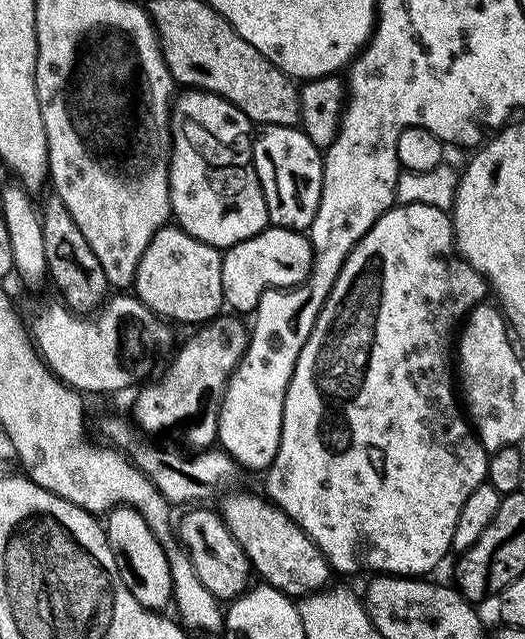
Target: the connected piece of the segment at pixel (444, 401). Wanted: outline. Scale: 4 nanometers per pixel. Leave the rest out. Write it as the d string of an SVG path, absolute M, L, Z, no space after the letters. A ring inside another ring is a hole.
M404 203L391 207L375 221L368 233L364 233L364 237L355 245L352 253L348 253L340 277L336 277L336 285L332 285L332 293L320 309L316 325L312 325L312 333L308 341L304 341L304 349L300 349L300 357L296 361L288 393L284 397L280 445L272 465L264 475L267 491L265 494L269 502L279 507L292 521L296 521L296 525L300 525L300 529L304 529L304 533L308 533L308 537L316 541L320 553L324 553L335 572L343 571L344 574L350 575L353 571L370 571L369 573L384 575L426 577L446 554L451 554L452 532L456 530L460 509L464 509L464 501L468 501L472 489L487 482L488 458L488 452L482 447L469 418L456 398L456 371L452 366L452 352L456 347L456 332L460 324L473 307L487 298L486 295L486 280L459 256L458 248L454 245L454 224L451 216L432 205ZM373 267L382 271L382 292L378 295L378 312L374 315L374 340L369 343L366 339L354 339L354 327L358 331L366 331L370 327L370 291L366 288L365 281L358 276L358 271L370 271Z

